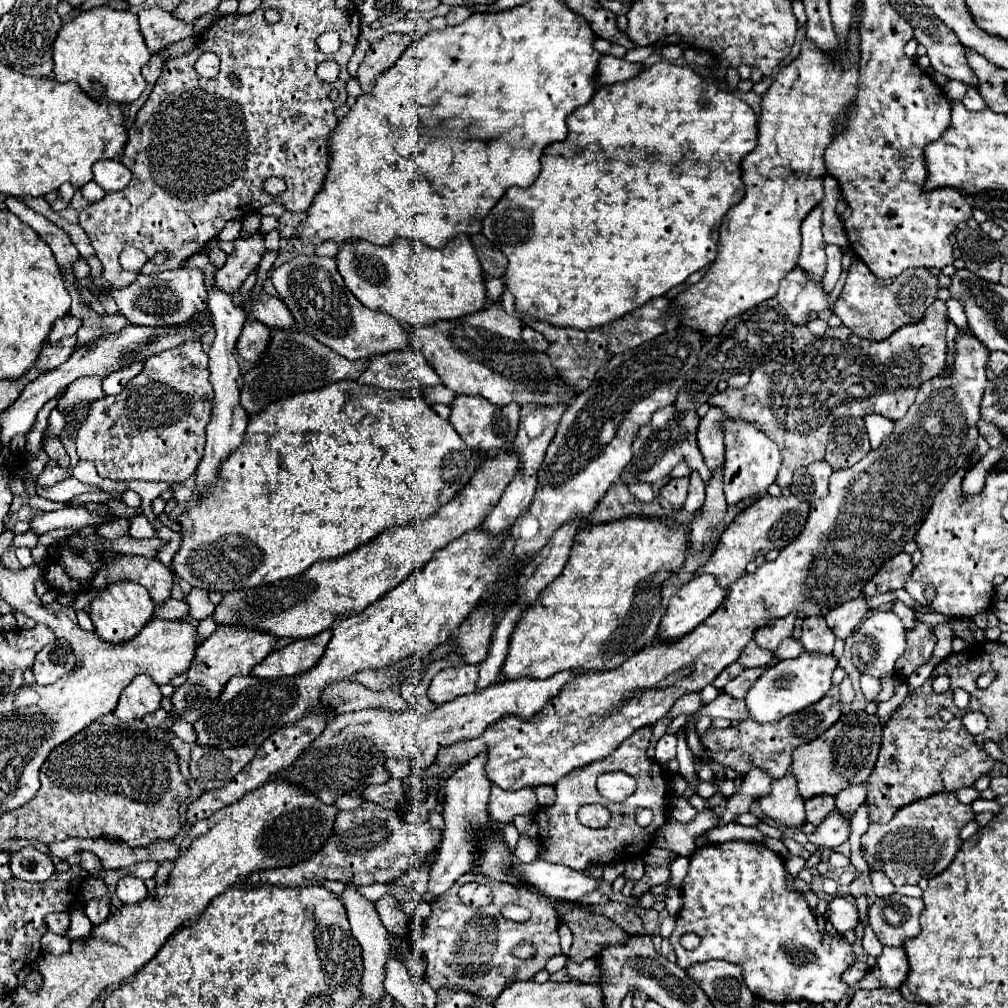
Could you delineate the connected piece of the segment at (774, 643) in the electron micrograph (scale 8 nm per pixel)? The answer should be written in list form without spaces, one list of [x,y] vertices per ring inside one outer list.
[[[786,615],[784,619],[776,619],[772,621],[768,627],[760,627],[754,635],[754,641],[768,649],[768,651],[776,651],[776,647],[780,645],[780,641],[784,637],[790,637],[792,635],[792,629],[794,629],[794,619],[796,615]]]

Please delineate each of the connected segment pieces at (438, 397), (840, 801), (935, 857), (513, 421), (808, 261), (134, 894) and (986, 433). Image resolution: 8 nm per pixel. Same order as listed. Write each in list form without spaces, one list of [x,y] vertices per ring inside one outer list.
[[[440,385],[432,387],[430,391],[426,389],[422,395],[426,397],[428,403],[446,403],[446,405],[452,403],[452,399],[456,397],[456,393],[452,393],[448,387],[440,387]]]
[[[866,783],[842,791],[842,795],[836,797],[836,805],[838,805],[838,809],[842,809],[846,815],[850,815],[850,813],[856,813],[856,807],[862,803],[864,797],[866,797]]]
[[[936,793],[900,807],[886,825],[870,823],[862,835],[862,855],[870,871],[882,871],[894,885],[918,883],[922,877],[932,879],[942,873],[960,849],[960,831],[974,819],[970,805],[962,805],[954,793]]]
[[[458,395],[456,401],[450,405],[452,415],[450,423],[458,431],[458,435],[464,439],[464,443],[472,449],[488,451],[488,449],[512,449],[516,431],[518,431],[518,419],[520,419],[520,405],[508,403],[504,407],[496,407],[494,403],[488,403],[486,399],[480,399],[478,395]]]
[[[816,205],[806,219],[802,221],[802,253],[798,265],[808,271],[808,275],[816,281],[826,271],[826,253],[822,239],[822,207]]]
[[[122,877],[116,885],[116,895],[124,905],[136,905],[148,897],[148,891],[142,879]]]
[[[982,419],[978,421],[978,429],[980,429],[980,435],[986,437],[986,441],[988,441],[990,447],[998,447],[998,445],[1002,445],[1006,441],[1006,437],[994,425],[990,425],[990,423],[982,421]]]

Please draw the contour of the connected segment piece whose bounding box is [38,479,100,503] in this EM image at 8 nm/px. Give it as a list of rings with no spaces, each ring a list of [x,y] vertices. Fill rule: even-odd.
[[[64,479],[64,481],[56,483],[54,487],[46,487],[46,489],[38,491],[38,495],[40,497],[46,497],[50,501],[64,503],[64,501],[74,501],[82,493],[94,493],[94,491],[100,491],[100,487],[80,483],[78,479]]]

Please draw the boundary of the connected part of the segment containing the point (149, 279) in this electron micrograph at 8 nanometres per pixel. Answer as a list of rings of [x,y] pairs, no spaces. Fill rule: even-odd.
[[[174,269],[174,271],[160,271],[156,275],[138,275],[138,279],[120,289],[110,293],[120,313],[134,325],[150,325],[150,327],[170,327],[170,325],[182,325],[190,321],[196,313],[202,313],[206,303],[206,289],[204,289],[204,275],[200,269]]]

